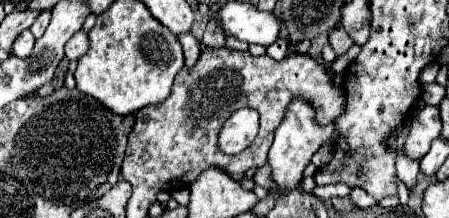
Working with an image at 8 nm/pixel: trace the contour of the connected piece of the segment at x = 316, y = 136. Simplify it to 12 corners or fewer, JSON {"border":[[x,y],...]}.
{"border":[[294,98],[276,130],[268,164],[278,190],[294,188],[334,124],[314,120],[310,100]]}

